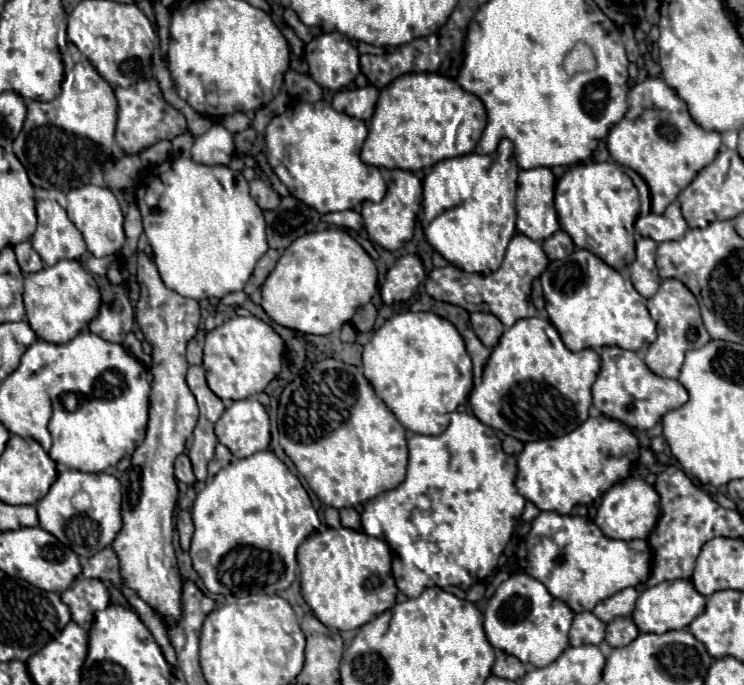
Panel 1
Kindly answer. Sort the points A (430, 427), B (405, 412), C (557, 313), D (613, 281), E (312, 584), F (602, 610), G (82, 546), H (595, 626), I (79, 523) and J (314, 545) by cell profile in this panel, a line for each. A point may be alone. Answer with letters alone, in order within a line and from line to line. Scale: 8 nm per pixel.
A B
C D
E J
F
G I
H

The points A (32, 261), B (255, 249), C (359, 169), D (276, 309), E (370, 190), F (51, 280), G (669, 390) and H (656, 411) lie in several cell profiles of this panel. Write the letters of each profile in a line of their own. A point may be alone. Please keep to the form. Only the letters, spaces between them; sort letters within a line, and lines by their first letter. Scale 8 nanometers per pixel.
A
B
C E
D
F
G H

